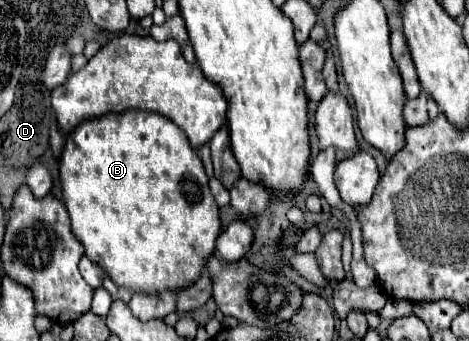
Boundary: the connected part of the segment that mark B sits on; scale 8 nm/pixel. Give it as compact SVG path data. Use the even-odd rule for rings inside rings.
M127 109L123 113L107 113L95 119L85 119L81 121L71 133L65 135L65 145L59 155L59 179L61 179L61 193L63 193L63 203L67 207L69 219L71 219L71 231L79 239L79 243L85 249L85 255L101 265L109 277L113 279L115 285L127 287L131 291L177 291L181 287L187 287L191 281L197 281L209 255L215 249L215 239L221 233L221 219L219 219L219 207L209 191L207 185L207 175L203 169L203 163L195 149L189 145L185 133L167 117L153 113L153 111L141 111L141 109Z

